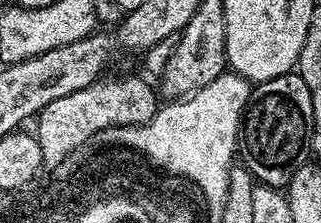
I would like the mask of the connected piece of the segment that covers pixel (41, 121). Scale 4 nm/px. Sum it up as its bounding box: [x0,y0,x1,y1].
[35,76,159,163]

